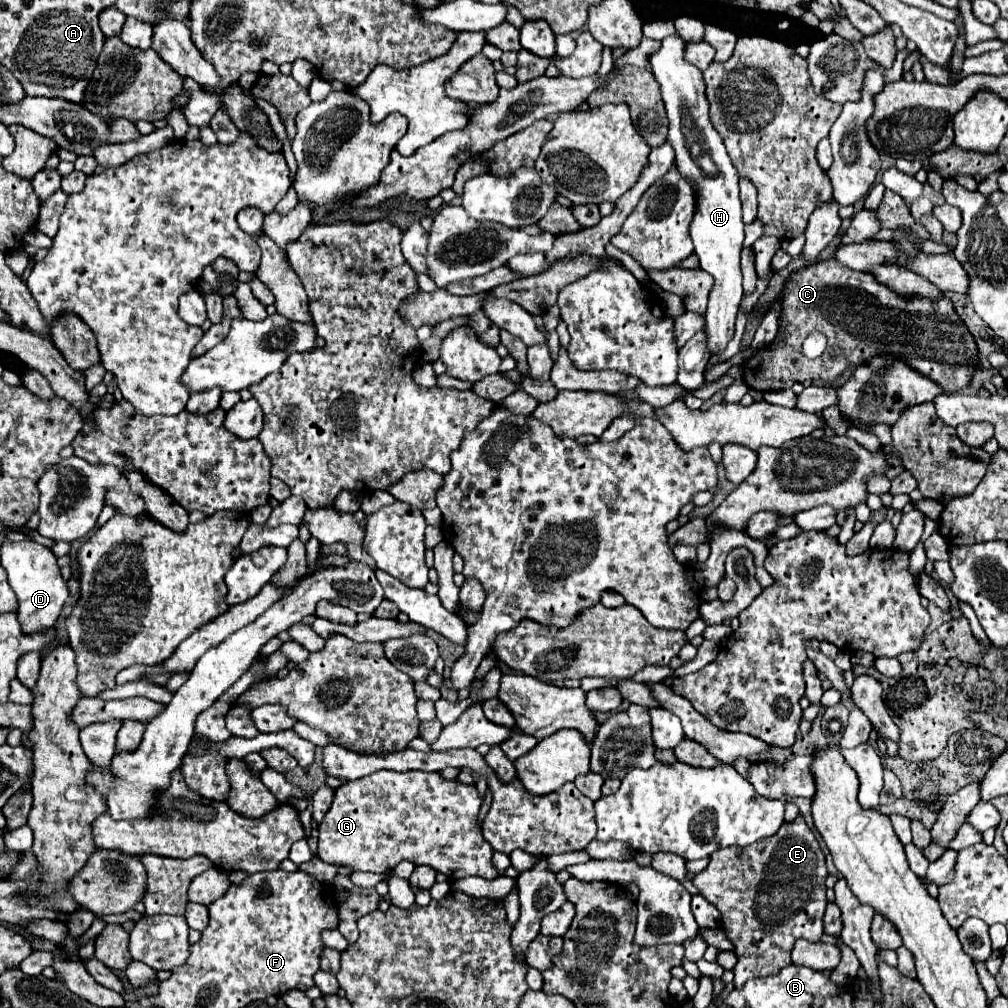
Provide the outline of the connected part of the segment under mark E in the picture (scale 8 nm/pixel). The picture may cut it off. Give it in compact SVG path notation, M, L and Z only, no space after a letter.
M801 815L793 823L783 823L775 837L767 837L747 847L719 849L711 855L709 865L695 875L693 883L701 891L701 895L719 909L723 921L721 927L735 945L737 965L733 969L733 983L737 989L741 989L749 979L775 975L783 967L791 965L791 947L797 939L820 941L823 935L821 919L827 905L825 879L825 855L821 853L819 843L815 841L811 829L805 825Z

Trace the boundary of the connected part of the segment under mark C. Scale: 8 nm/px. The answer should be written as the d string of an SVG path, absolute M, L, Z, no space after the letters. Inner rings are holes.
M833 257L819 259L815 265L809 265L805 269L791 273L779 297L781 297L781 313L779 313L779 329L775 339L769 345L757 349L751 357L743 361L743 381L749 389L763 391L763 393L781 391L781 389L789 389L795 381L803 383L807 379L821 379L825 383L833 383L847 367L859 367L877 353L889 353L903 359L905 363L913 365L919 373L939 383L947 393L955 393L963 389L965 385L969 385L969 379L973 377L977 345L969 329L959 321L949 299L941 299L933 303L923 297L911 297L911 299L899 297L895 291L887 289L885 285L879 285L871 273L851 271L845 265L839 265L839 261L835 261ZM811 331L821 331L829 339L827 351L813 361L801 355L801 343Z

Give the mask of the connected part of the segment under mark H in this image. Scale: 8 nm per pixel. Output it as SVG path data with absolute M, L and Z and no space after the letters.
M669 35L661 41L661 47L657 53L651 55L651 73L655 77L655 81L661 87L661 97L665 103L665 111L667 111L667 119L669 119L669 137L667 141L671 143L671 147L675 149L677 155L677 167L679 173L689 179L691 183L697 185L697 213L693 217L691 223L691 239L695 243L695 255L699 257L699 265L703 271L707 271L715 283L711 289L711 297L707 303L707 313L705 313L705 321L707 321L707 341L709 341L709 349L713 355L719 355L721 351L725 351L729 339L733 337L733 325L735 325L735 317L739 311L739 303L743 299L743 285L741 285L741 267L739 267L739 253L743 249L743 221L741 221L741 201L739 201L739 175L737 169L733 167L723 139L721 135L713 129L711 121L709 121L709 103L705 97L705 83L701 77L701 71L687 63L685 57L685 41L679 35Z

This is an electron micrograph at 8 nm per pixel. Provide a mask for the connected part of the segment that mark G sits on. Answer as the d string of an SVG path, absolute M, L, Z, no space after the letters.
M375 771L335 791L331 809L319 823L317 857L371 873L385 873L399 861L411 861L433 867L451 883L471 875L495 879L499 871L491 861L493 849L481 835L479 807L475 785L447 781L427 771Z

